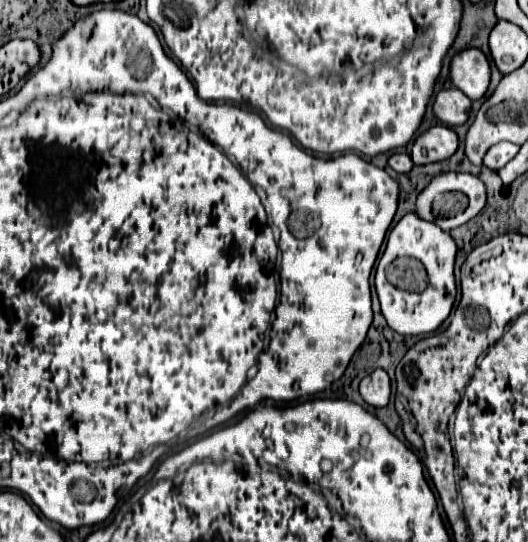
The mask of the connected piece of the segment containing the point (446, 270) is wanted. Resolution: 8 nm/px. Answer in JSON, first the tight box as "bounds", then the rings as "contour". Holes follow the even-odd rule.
{"bounds":[376,213,458,335],"contour":[[[416,213],[404,215],[396,223],[396,227],[390,231],[386,249],[384,249],[378,269],[376,269],[376,291],[378,291],[380,305],[382,305],[382,313],[388,321],[388,325],[396,333],[424,335],[424,333],[436,331],[446,321],[446,317],[450,315],[452,305],[456,301],[456,279],[454,279],[456,249],[458,247],[450,233],[442,231],[438,225],[432,225],[432,221],[424,221],[424,219],[416,217]],[[422,263],[426,265],[426,271],[428,271],[428,287],[422,293],[410,293],[408,277],[416,277],[416,283],[426,285],[426,271],[424,271]],[[386,279],[388,279],[388,283],[386,283]],[[400,289],[406,289],[406,291],[400,291]]]}

